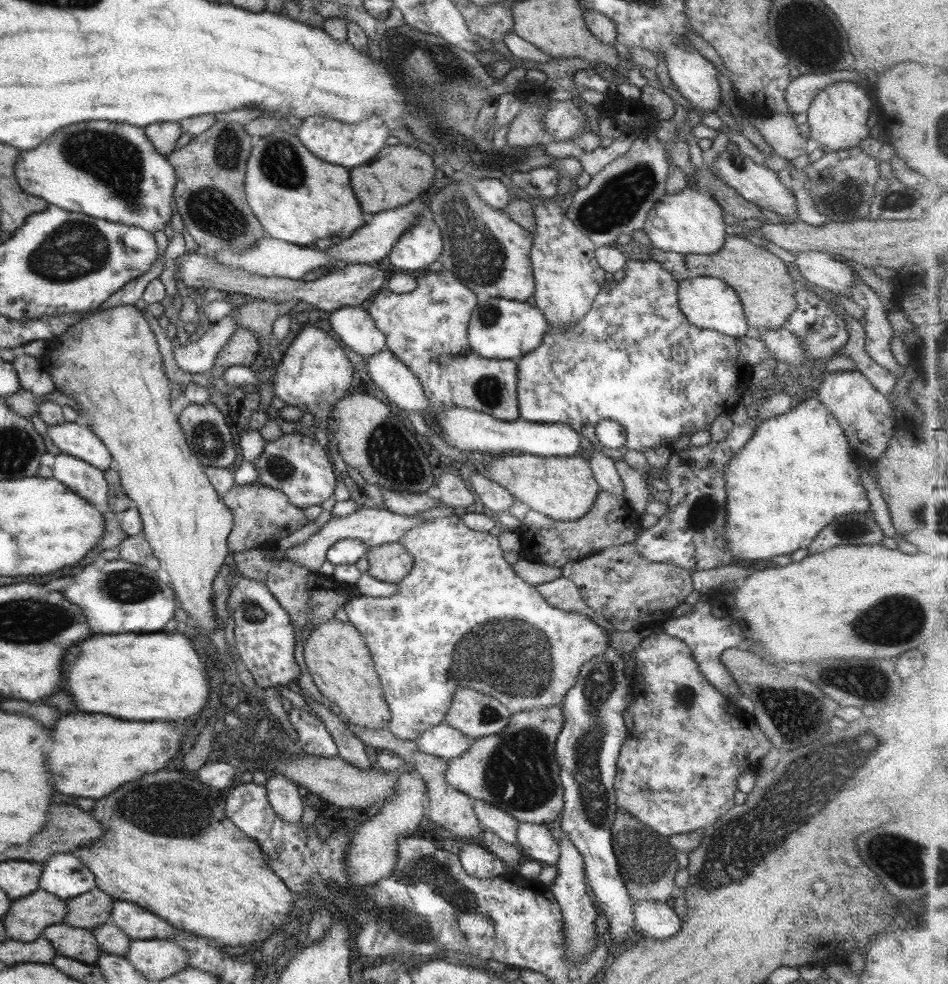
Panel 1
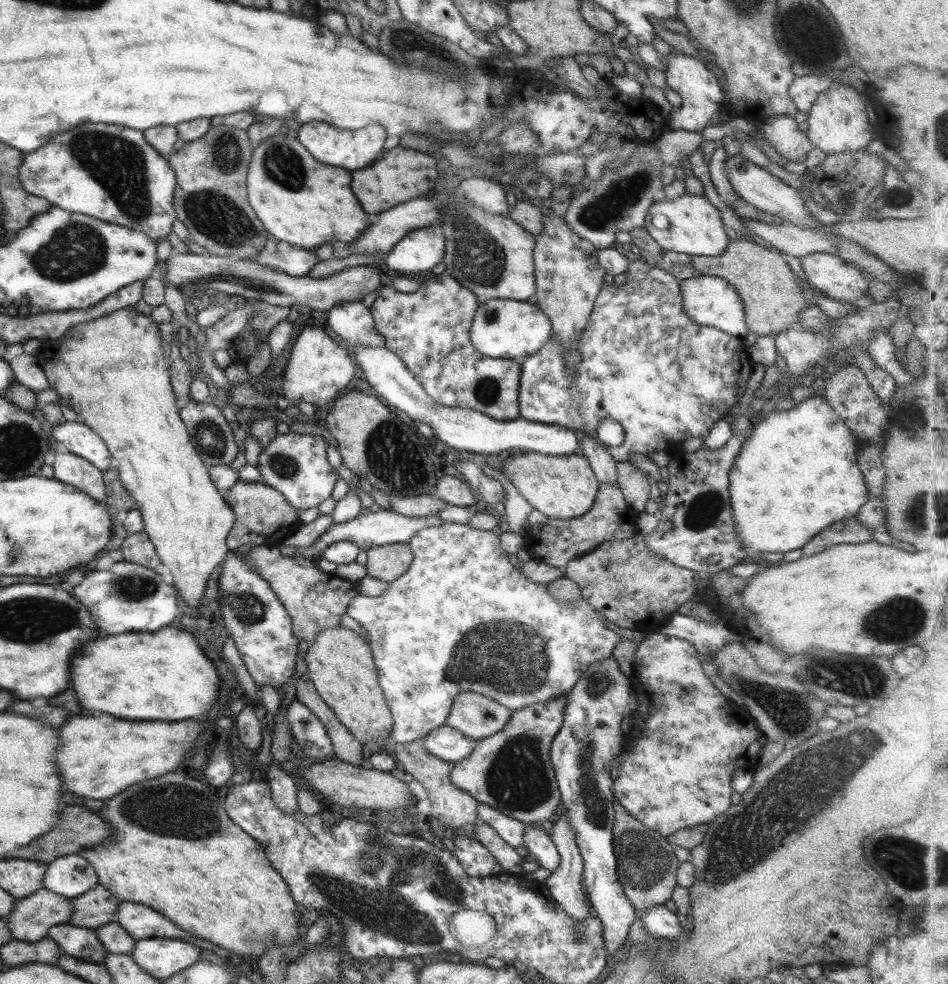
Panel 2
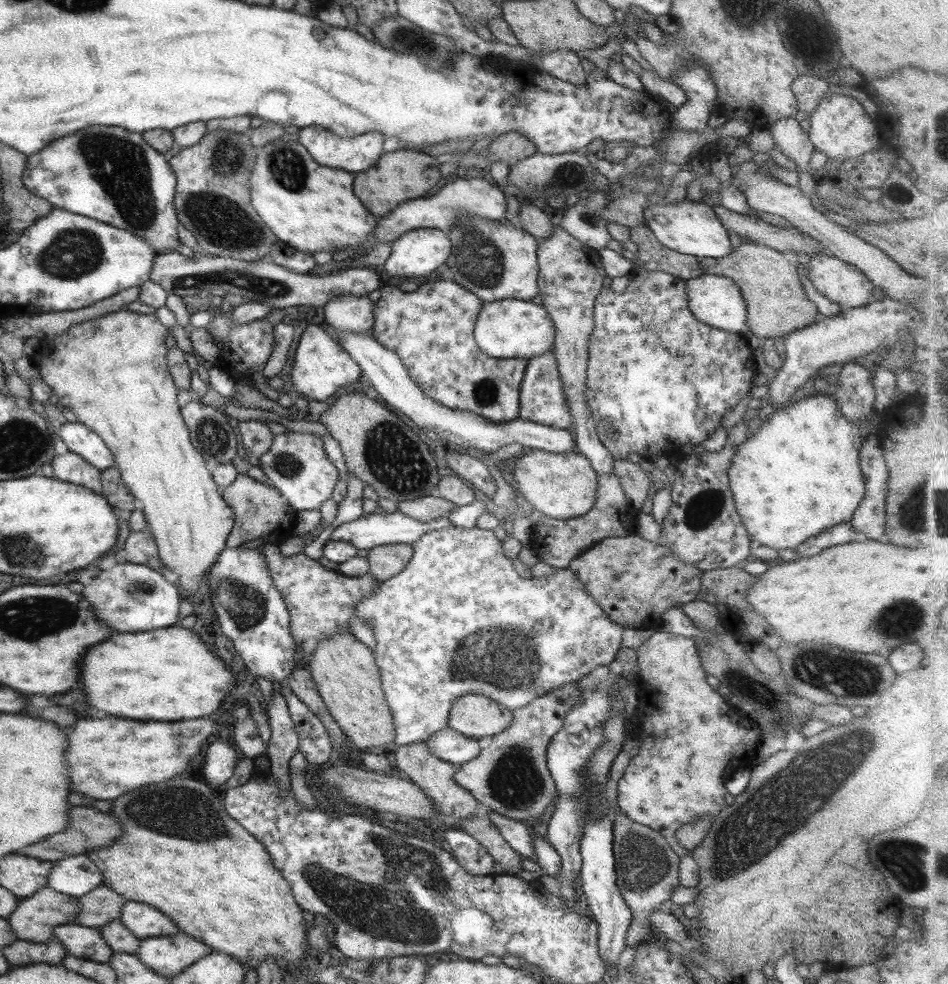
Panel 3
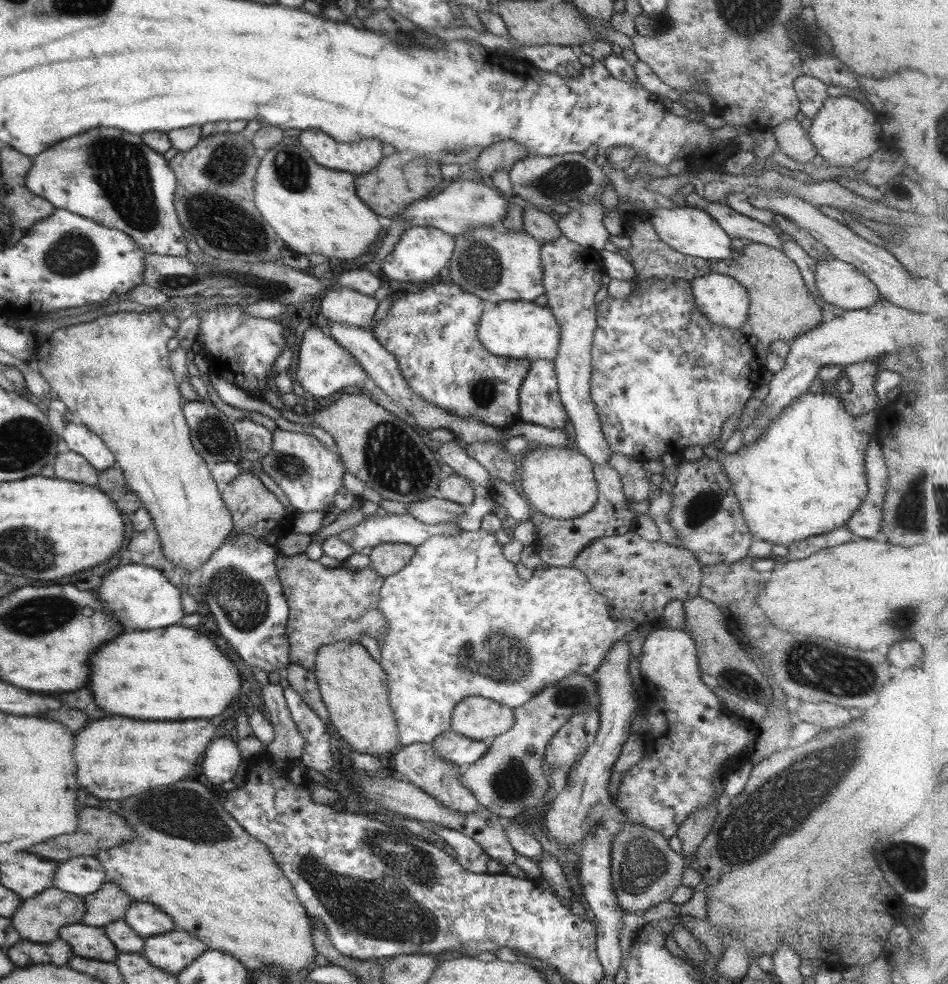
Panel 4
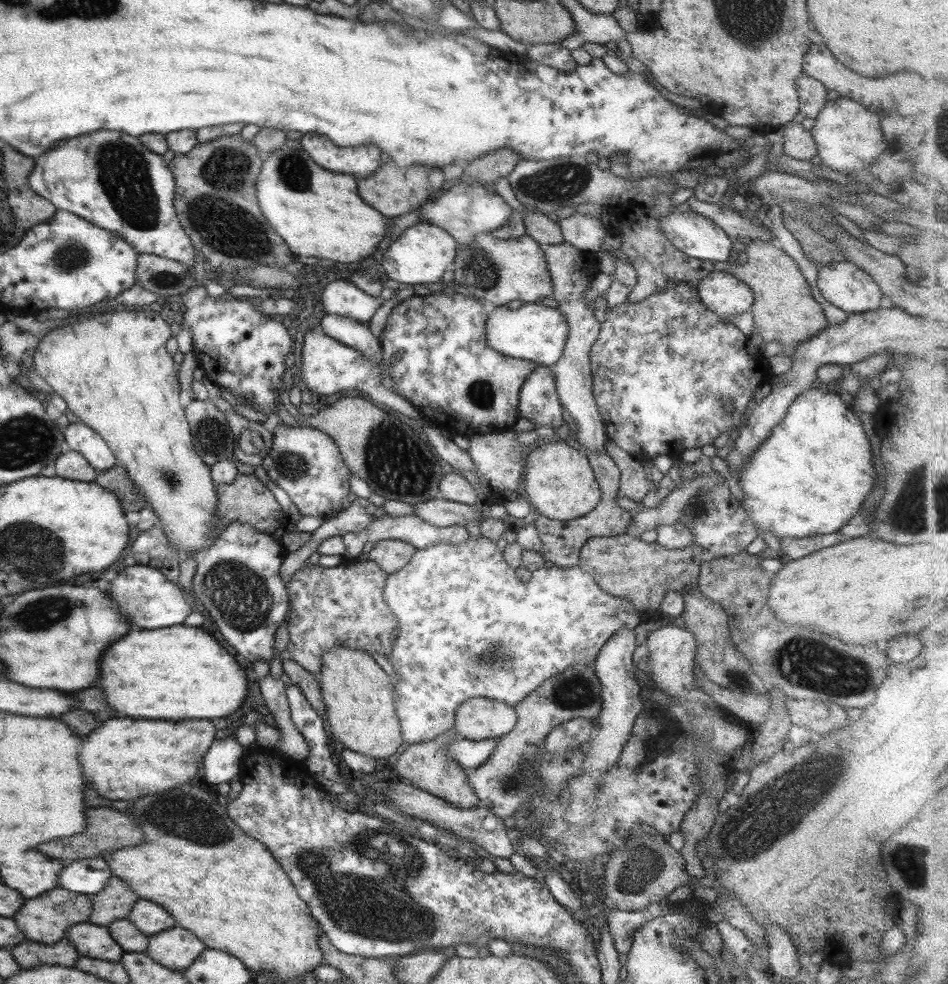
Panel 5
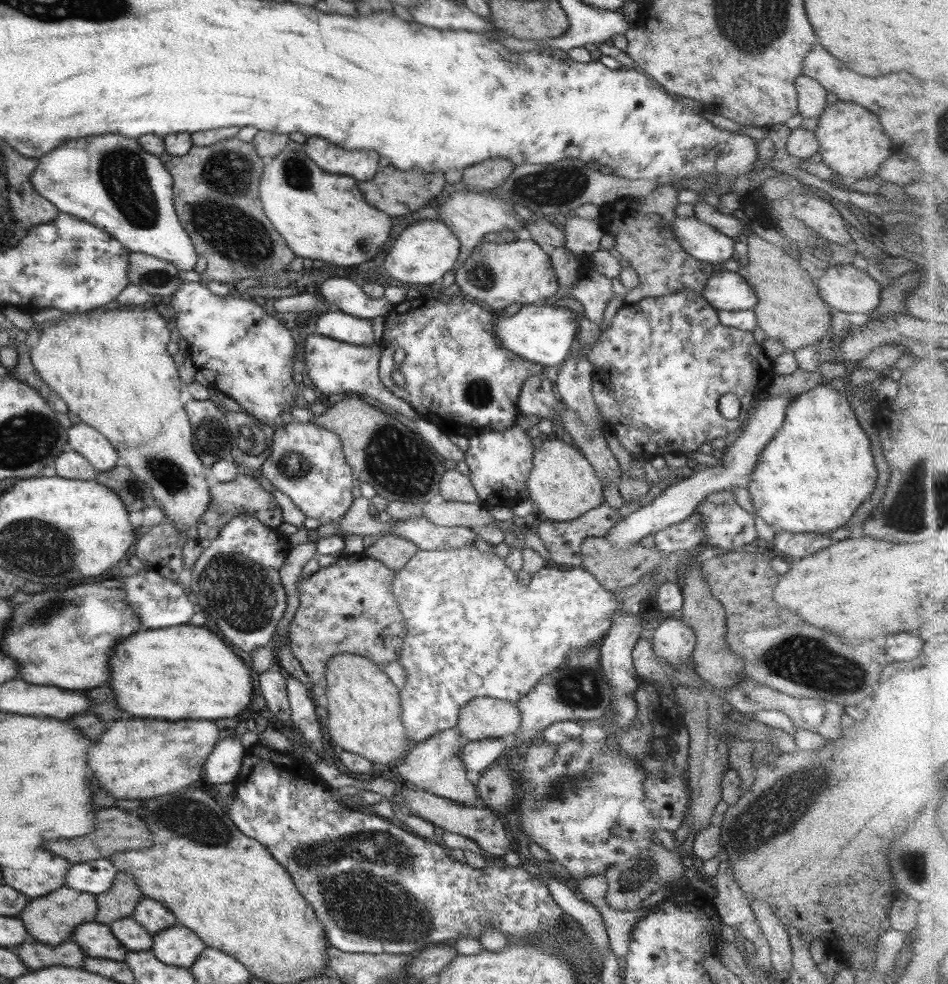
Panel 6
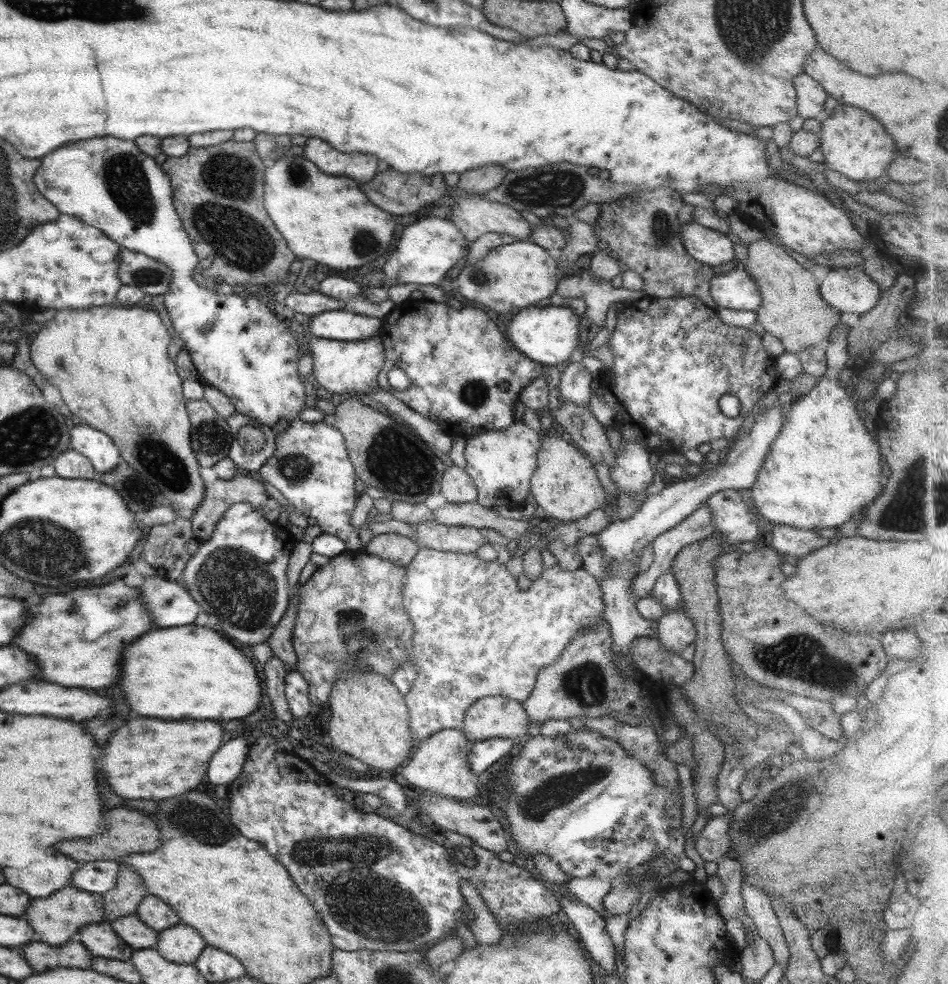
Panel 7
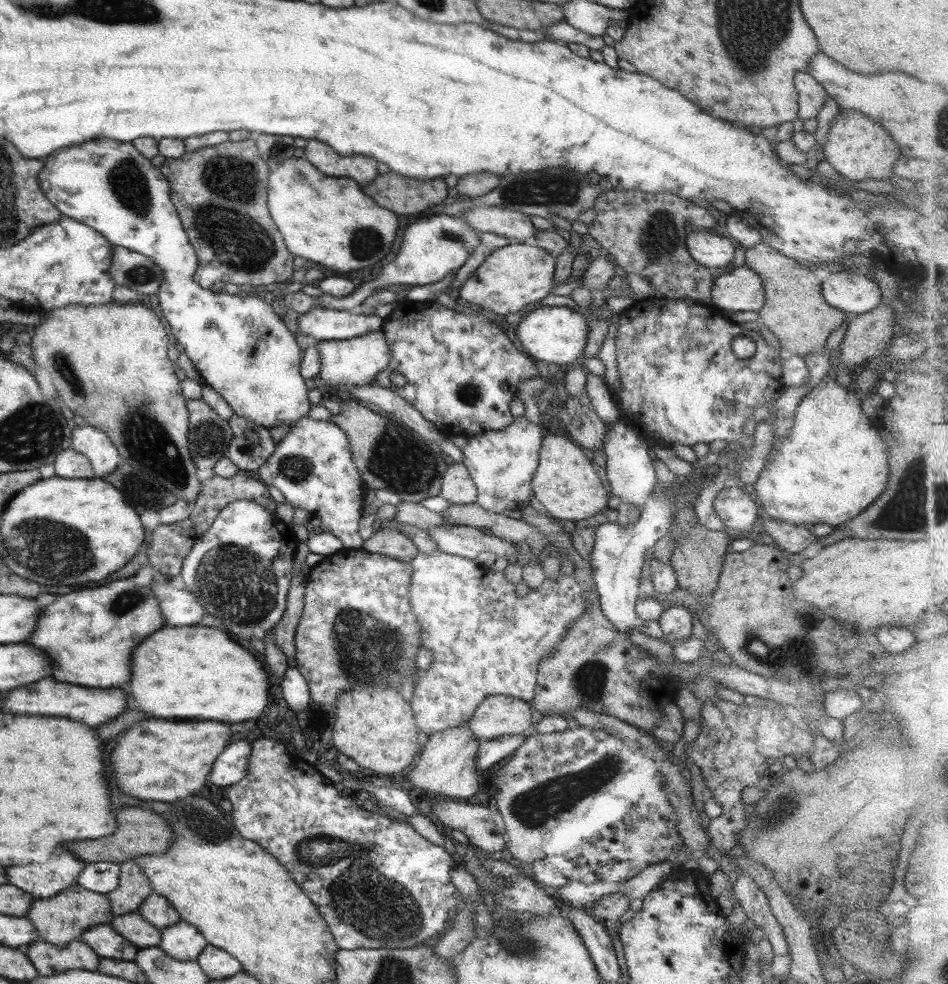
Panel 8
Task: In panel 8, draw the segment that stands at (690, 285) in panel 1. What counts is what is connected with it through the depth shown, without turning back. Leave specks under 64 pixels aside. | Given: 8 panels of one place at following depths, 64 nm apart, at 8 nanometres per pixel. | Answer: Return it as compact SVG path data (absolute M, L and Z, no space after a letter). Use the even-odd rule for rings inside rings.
M746 265L716 274L711 290L712 306L729 312L756 312L765 303L763 280Z

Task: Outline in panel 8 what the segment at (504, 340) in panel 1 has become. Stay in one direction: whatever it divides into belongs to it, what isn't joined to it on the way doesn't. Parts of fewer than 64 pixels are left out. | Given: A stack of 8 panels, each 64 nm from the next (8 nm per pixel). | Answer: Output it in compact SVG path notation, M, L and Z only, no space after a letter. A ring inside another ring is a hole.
M543 306L530 312L527 316L520 319L520 323L514 328L515 334L517 334L519 340L523 344L523 348L526 350L526 354L534 360L544 360L547 364L575 364L576 360L583 356L584 348L586 348L588 337L587 320L578 314L568 306Z

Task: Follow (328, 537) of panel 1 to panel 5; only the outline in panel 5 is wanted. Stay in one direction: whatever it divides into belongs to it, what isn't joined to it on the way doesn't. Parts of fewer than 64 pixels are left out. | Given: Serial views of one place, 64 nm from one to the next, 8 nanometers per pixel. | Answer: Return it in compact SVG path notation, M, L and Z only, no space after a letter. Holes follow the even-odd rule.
M410 515L406 517L390 517L384 516L382 518L372 520L372 523L364 529L364 531L358 531L358 533L348 533L344 535L343 542L346 546L346 554L343 555L345 560L351 560L357 558L363 553L363 546L367 542L378 544L384 540L398 540L406 542L411 546L414 546L417 550L425 550L426 547L434 545L434 543L446 543L450 545L458 545L466 542L469 533L466 527L459 525L451 525L448 527L436 527L428 522L424 522L422 518L417 515Z

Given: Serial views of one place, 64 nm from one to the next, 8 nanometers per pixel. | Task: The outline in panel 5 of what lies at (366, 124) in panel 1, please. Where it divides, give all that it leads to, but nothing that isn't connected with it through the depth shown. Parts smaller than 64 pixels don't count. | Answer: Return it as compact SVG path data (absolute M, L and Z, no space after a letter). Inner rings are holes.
M318 133L304 134L301 142L315 164L326 170L344 172L362 179L368 178L380 166L380 150L370 144L340 147Z

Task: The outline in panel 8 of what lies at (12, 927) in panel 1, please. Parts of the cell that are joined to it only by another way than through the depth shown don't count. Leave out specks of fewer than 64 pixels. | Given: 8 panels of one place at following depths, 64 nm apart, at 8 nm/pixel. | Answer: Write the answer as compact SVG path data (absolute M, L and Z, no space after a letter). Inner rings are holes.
M78 884L59 892L58 896L34 902L34 910L30 910L30 914L28 914L28 920L34 922L42 940L46 940L54 946L62 946L62 948L68 946L74 939L81 939L89 928L110 924L114 919L115 916L106 895L92 892Z

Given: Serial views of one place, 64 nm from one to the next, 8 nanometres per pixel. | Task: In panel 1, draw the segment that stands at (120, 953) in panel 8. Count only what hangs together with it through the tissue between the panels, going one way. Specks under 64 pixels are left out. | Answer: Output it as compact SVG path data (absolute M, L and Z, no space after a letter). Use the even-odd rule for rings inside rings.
M60 924L44 929L43 937L51 942L57 956L65 956L78 962L94 965L102 954L98 941L89 929L79 929Z

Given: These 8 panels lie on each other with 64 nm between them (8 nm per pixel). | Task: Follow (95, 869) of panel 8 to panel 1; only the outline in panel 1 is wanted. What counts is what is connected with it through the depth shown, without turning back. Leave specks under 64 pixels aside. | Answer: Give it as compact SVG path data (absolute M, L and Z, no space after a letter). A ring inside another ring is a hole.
M72 853L54 854L44 866L39 885L65 901L97 886L95 874Z

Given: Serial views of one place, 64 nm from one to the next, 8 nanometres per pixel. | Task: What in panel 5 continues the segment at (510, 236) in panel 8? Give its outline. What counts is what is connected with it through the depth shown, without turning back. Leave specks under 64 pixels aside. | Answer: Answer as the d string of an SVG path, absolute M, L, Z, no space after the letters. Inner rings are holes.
M465 183L454 186L450 192L438 194L438 198L425 202L420 208L423 222L442 227L449 232L458 244L470 244L475 236L500 229L512 218L513 209L490 187Z

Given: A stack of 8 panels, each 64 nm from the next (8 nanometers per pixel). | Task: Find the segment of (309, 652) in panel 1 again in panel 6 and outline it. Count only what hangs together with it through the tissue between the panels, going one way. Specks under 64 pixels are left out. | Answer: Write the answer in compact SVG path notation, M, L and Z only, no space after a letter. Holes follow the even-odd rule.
M342 653L334 655L328 663L326 671L327 691L325 705L329 712L325 733L329 743L338 745L342 751L350 751L368 758L373 764L390 764L394 760L402 760L410 746L410 738L402 720L401 693L390 681L384 670L361 655Z

